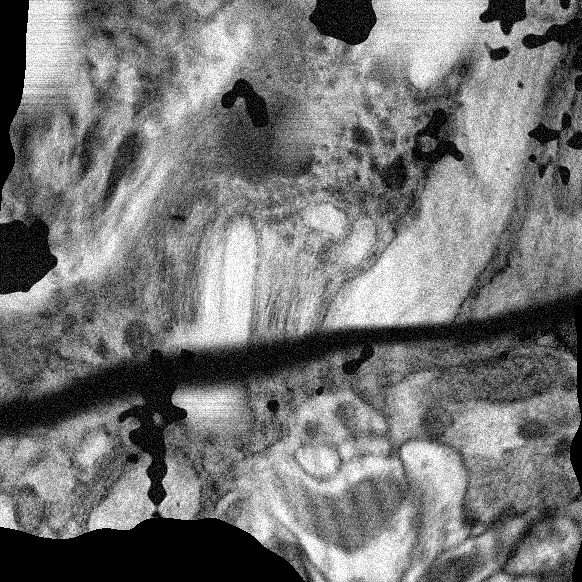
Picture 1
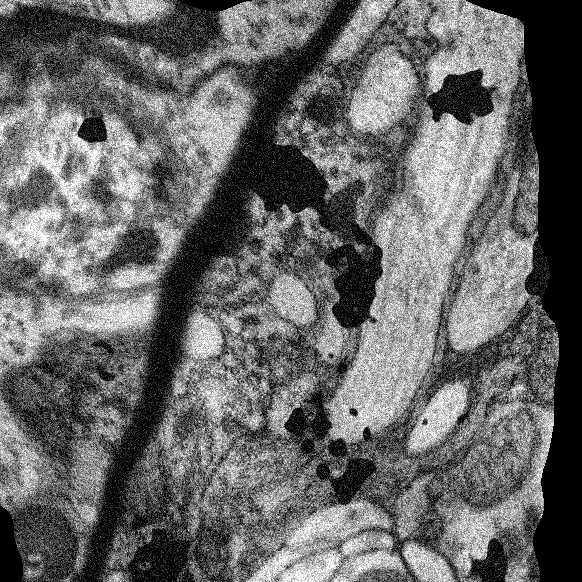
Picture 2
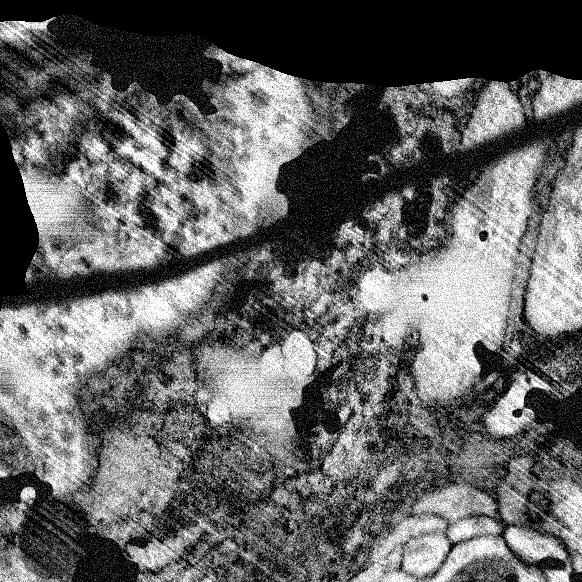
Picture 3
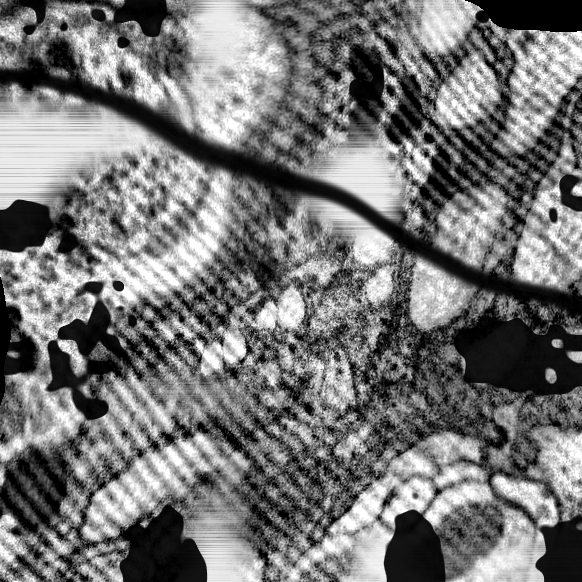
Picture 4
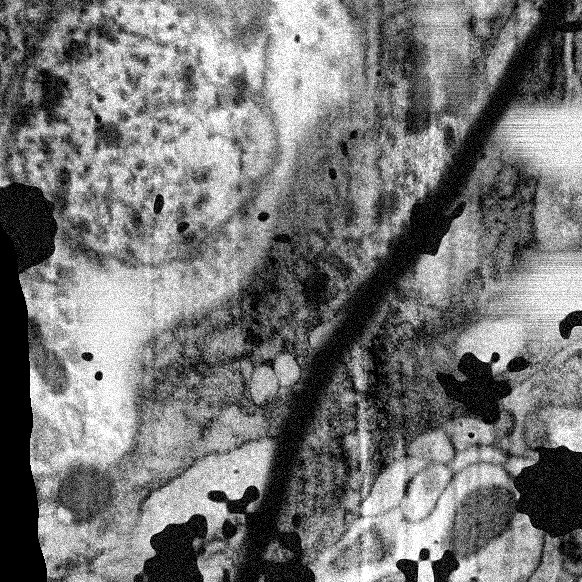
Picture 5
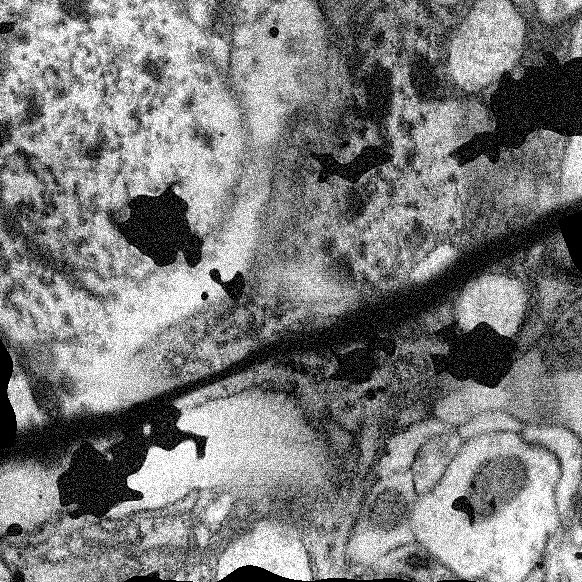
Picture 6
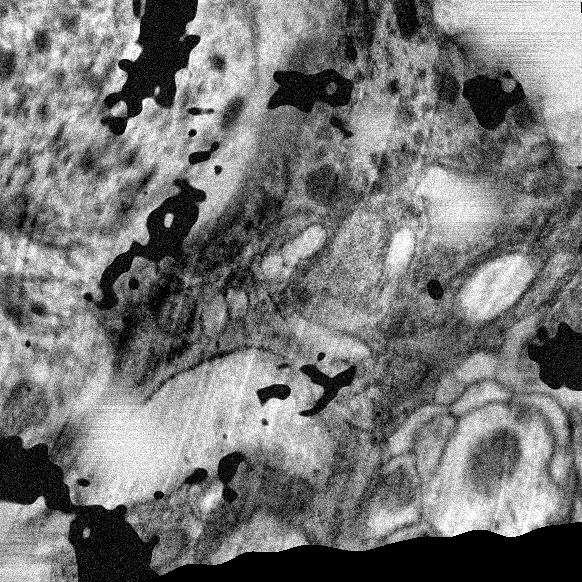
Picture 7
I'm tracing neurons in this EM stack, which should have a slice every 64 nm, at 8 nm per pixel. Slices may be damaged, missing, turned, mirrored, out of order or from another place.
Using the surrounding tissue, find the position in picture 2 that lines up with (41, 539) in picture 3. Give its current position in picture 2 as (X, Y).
(31, 549)

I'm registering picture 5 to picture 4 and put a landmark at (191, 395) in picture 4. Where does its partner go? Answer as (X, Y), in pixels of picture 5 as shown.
(246, 413)

